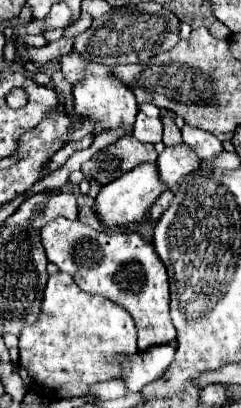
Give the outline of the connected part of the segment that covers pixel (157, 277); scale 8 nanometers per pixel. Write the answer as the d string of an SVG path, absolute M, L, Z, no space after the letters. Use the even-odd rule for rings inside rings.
M58 216L40 230L40 236L48 262L54 262L62 272L72 274L74 282L84 292L118 302L132 314L138 330L140 352L146 352L152 346L172 344L176 340L176 328L170 320L166 268L160 262L154 246L144 242L140 234L124 232L122 236L92 236L92 228L80 220Z

